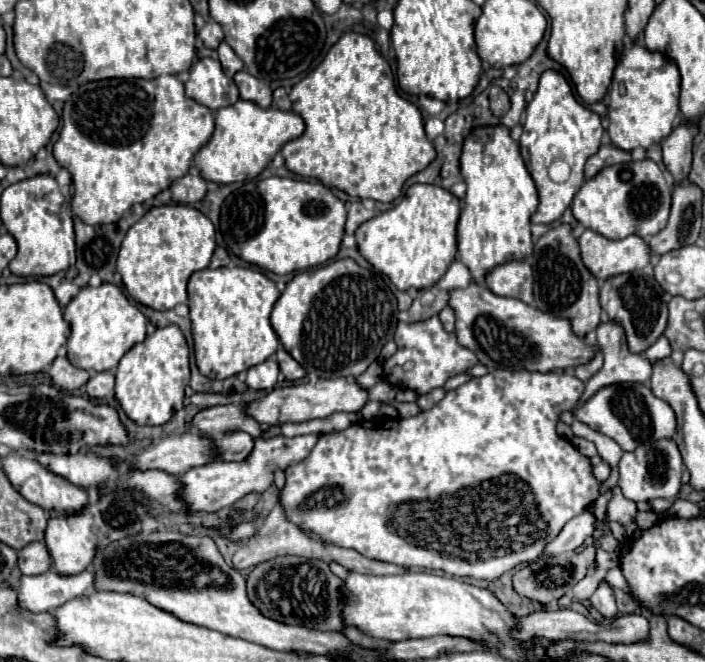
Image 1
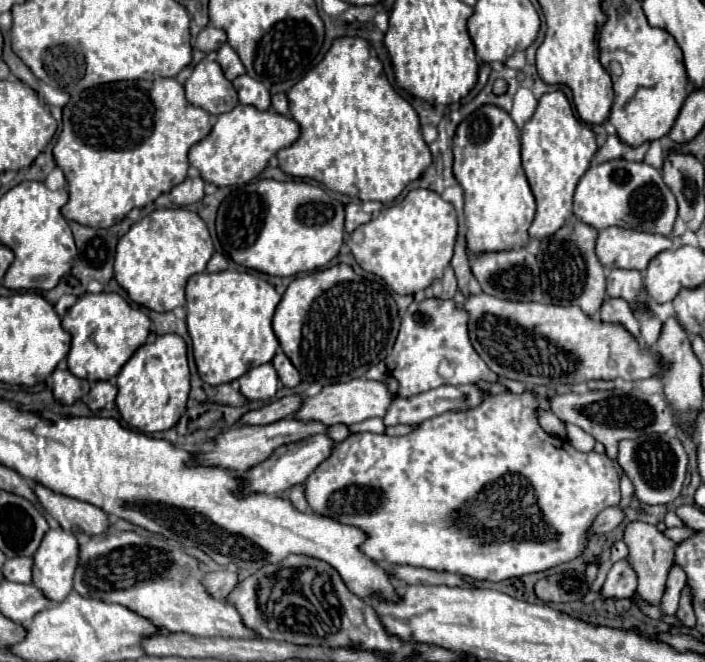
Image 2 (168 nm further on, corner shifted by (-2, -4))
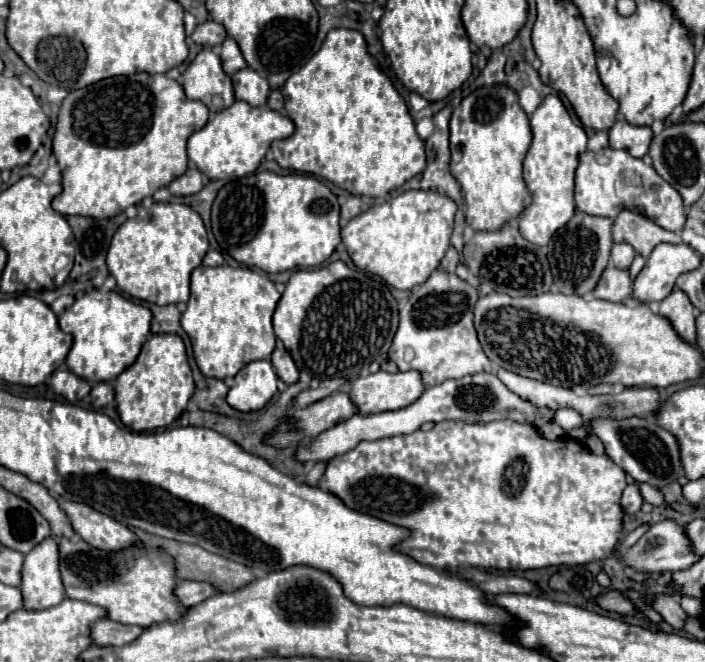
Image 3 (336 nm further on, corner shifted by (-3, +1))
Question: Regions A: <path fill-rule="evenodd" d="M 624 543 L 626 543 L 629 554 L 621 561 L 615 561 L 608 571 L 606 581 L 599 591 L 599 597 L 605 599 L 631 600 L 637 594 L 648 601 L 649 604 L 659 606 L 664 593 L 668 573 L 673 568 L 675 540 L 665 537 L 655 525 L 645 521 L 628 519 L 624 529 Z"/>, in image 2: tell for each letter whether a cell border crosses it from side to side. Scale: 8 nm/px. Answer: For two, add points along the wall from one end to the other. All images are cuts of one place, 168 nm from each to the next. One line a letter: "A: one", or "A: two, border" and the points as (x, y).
A: two, border (627, 557), (627, 562), (636, 576), (636, 593)

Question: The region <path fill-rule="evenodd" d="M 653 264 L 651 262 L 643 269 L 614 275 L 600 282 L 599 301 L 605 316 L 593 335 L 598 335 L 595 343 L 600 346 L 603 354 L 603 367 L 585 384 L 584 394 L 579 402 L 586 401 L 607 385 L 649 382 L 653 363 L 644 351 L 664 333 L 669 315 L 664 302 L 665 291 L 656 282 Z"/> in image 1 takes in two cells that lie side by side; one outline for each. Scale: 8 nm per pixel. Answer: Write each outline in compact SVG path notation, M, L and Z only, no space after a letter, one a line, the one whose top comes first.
M651 262L643 269L606 278L599 286L599 301L605 317L622 324L629 349L634 353L643 353L664 333L669 315L664 302L665 291L656 282L653 264Z
M602 317L601 323L596 327L594 336L598 335L598 339L595 339L595 343L600 346L601 353L603 354L603 367L600 368L598 373L585 384L585 391L579 402L586 401L587 398L592 397L596 391L607 387L607 385L614 385L626 382L635 383L648 383L653 363L649 361L649 358L643 353L634 353L629 349L625 330L622 324L618 321L613 321L610 318Z

